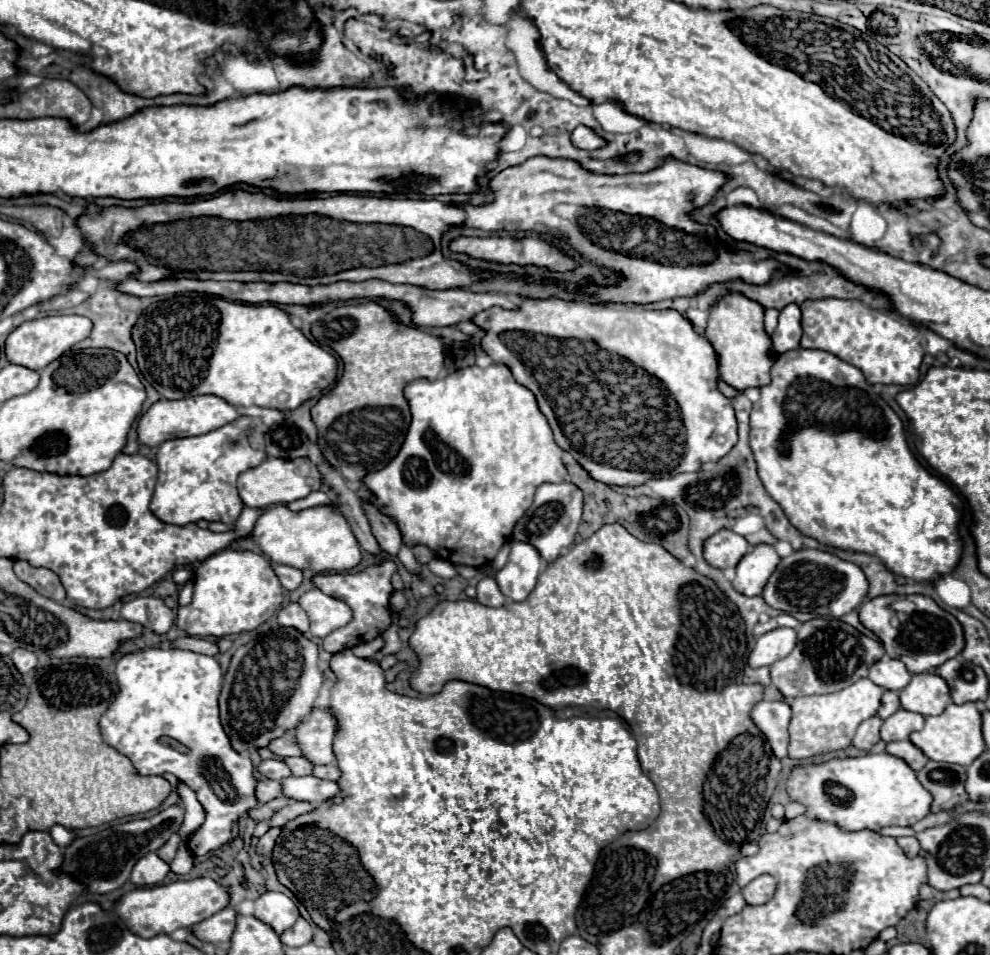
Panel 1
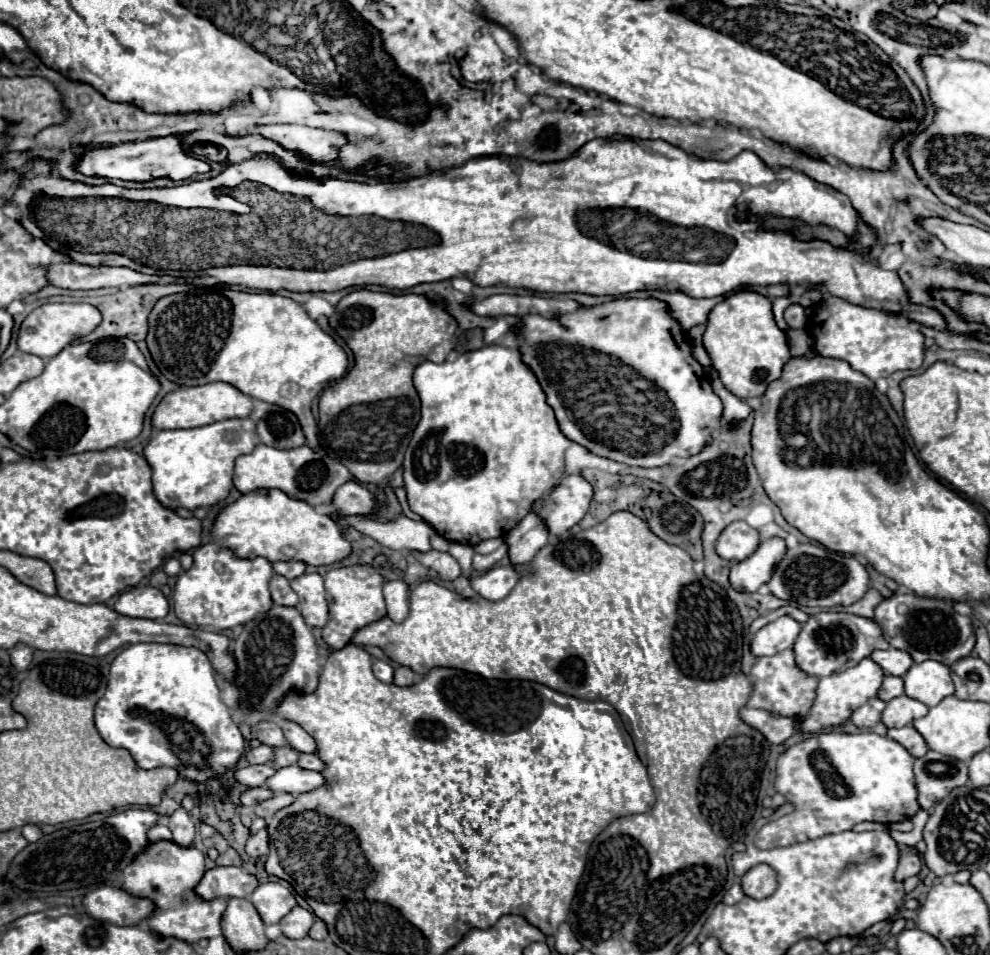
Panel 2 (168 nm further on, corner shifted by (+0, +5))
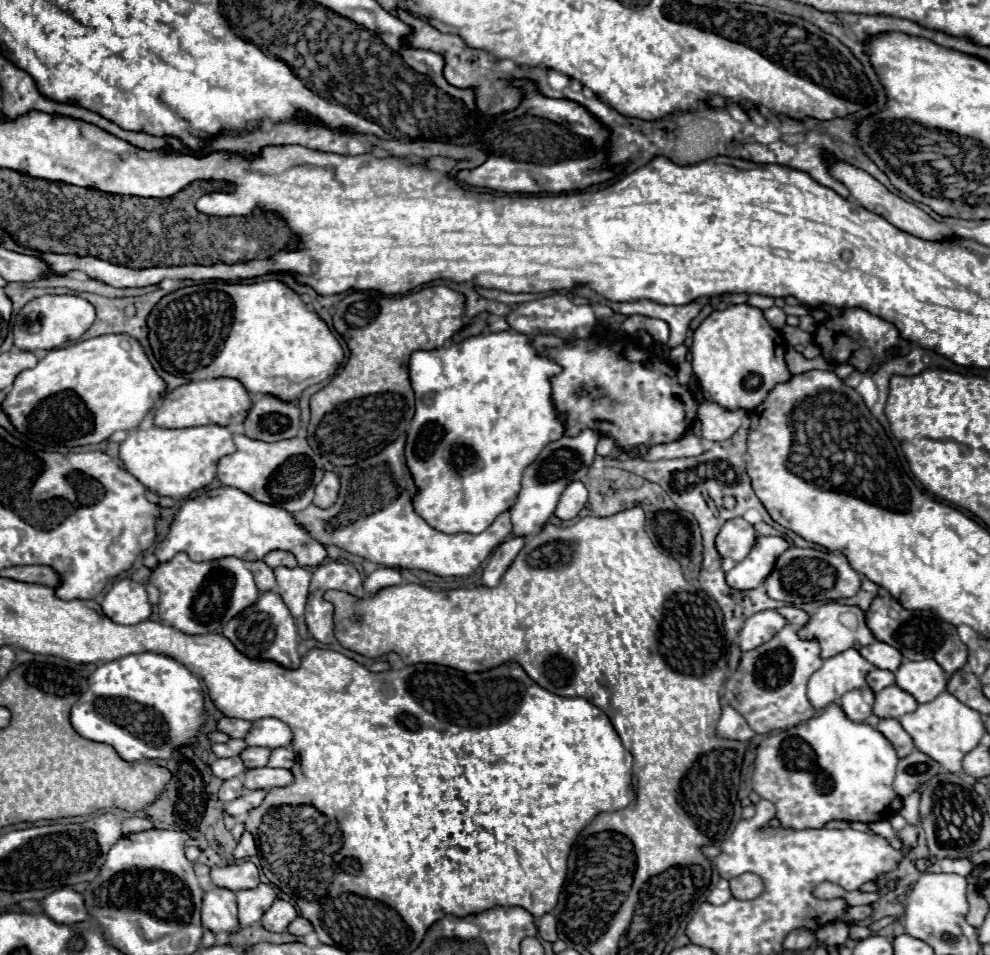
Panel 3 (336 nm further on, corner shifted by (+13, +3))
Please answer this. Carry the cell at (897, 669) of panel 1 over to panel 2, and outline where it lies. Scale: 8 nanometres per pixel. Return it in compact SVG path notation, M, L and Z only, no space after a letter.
M885 649L885 651L877 651L871 655L871 659L887 673L887 675L895 675L895 677L903 677L909 667L913 665L913 659L909 657L909 653L899 651L899 649Z

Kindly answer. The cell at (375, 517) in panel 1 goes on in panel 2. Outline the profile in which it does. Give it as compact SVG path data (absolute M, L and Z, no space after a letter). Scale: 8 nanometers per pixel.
M349 481L337 489L333 495L333 507L341 515L373 515L379 511L373 495L357 481Z

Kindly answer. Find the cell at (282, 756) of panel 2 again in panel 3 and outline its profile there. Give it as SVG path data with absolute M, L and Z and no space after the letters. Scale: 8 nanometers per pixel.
M246 747L240 753L240 759L248 769L252 769L252 767L264 767L268 763L268 755L270 755L270 749L266 747Z

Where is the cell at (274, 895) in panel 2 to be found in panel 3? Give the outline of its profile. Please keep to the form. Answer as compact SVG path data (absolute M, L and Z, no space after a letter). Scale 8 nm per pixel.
M260 883L254 889L236 891L238 897L238 921L242 927L248 927L262 919L264 911L274 903L276 893L270 885Z

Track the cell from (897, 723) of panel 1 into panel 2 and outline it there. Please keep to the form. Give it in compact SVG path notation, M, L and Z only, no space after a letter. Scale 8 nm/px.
M907 695L895 697L893 701L887 703L885 711L883 711L883 723L887 729L891 727L905 727L909 723L913 723L915 719L923 717L929 711L927 705L923 705L921 701L915 701Z

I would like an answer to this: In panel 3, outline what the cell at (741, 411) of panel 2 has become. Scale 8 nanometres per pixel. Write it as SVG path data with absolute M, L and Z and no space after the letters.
M706 401L700 405L698 419L702 421L702 439L708 441L724 441L749 421L747 411L728 411L714 401Z

